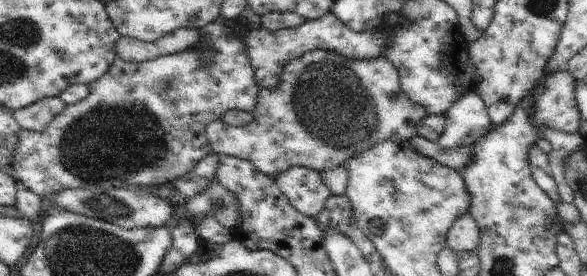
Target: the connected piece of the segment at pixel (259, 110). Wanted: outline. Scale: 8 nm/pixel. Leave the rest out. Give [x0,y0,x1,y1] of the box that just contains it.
[205,50,426,178]

